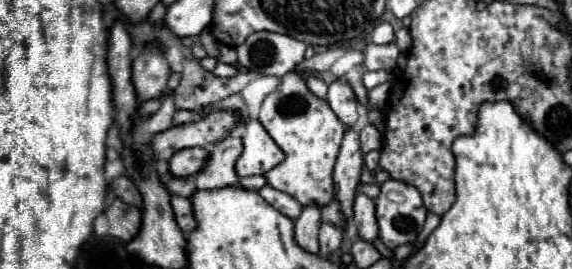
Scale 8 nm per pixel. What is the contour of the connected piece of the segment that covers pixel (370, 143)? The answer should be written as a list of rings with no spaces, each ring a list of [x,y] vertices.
[[[366,124],[360,130],[360,148],[364,154],[370,150],[382,150],[382,132],[374,124]]]

